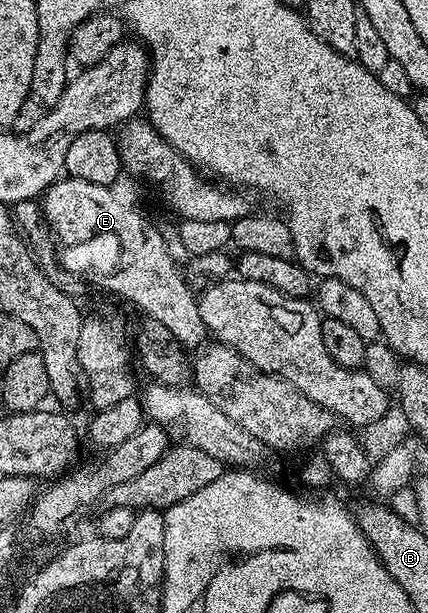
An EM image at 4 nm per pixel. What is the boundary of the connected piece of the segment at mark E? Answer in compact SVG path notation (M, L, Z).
M68 177L50 185L43 196L45 219L56 242L73 251L60 256L61 266L134 303L142 316L159 321L159 325L167 325L182 348L206 346L207 332L198 296L193 296L190 280L181 276L180 269L173 264L173 255L160 229L148 223L135 208L128 207L115 192L103 185L91 185L91 181Z

